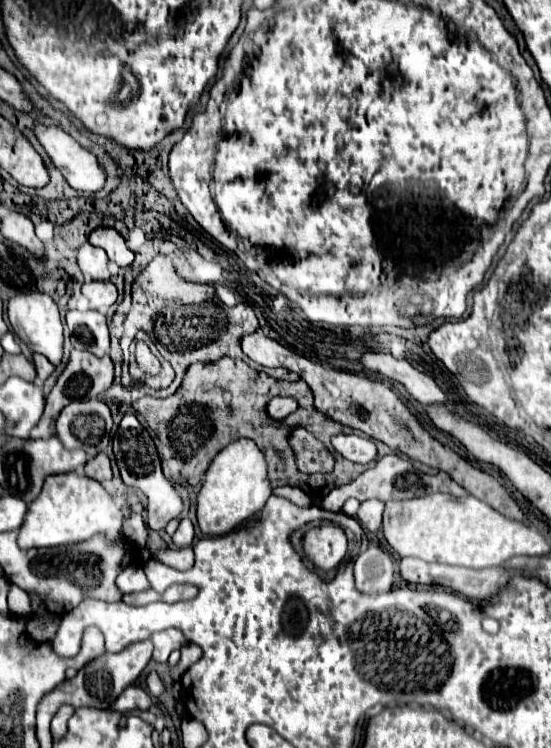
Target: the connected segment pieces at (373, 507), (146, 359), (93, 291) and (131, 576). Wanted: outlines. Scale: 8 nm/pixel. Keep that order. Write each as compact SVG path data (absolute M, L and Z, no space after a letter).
M365 500L357 510L357 520L371 532L377 532L381 528L381 516L383 516L381 500Z
M137 342L137 350L135 350L135 360L139 364L139 368L147 374L159 374L161 372L161 362L151 354L151 350L147 348L145 342Z
M91 280L83 284L83 294L89 298L93 310L105 312L109 306L115 304L117 300L117 288L111 282L101 282L101 280Z
M129 566L125 568L119 576L117 576L117 586L123 588L125 594L129 592L141 592L141 590L149 590L151 584L143 572L141 566Z

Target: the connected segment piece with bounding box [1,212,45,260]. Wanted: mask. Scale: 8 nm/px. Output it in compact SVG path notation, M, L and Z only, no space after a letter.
M15 212L5 214L3 216L3 224L1 224L1 234L7 240L13 240L15 244L27 248L39 260L45 256L43 244L41 244L41 240L33 232L33 222L27 216L23 216L23 214L15 214Z

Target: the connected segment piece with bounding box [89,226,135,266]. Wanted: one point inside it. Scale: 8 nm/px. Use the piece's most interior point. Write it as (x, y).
(109, 239)

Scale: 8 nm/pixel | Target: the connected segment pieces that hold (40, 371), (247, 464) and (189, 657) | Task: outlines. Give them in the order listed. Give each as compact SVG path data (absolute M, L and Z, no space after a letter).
M33 354L33 364L35 364L35 370L37 370L37 376L41 380L47 380L47 376L55 370L55 366L41 354Z
M241 438L227 444L209 464L201 490L197 494L197 524L203 534L219 536L235 530L249 516L259 512L267 498L271 496L271 486L267 478L267 464L263 452L253 440Z
M185 644L181 646L181 662L177 668L171 670L171 676L177 680L193 662L197 662L201 658L201 648L195 646L195 644Z

